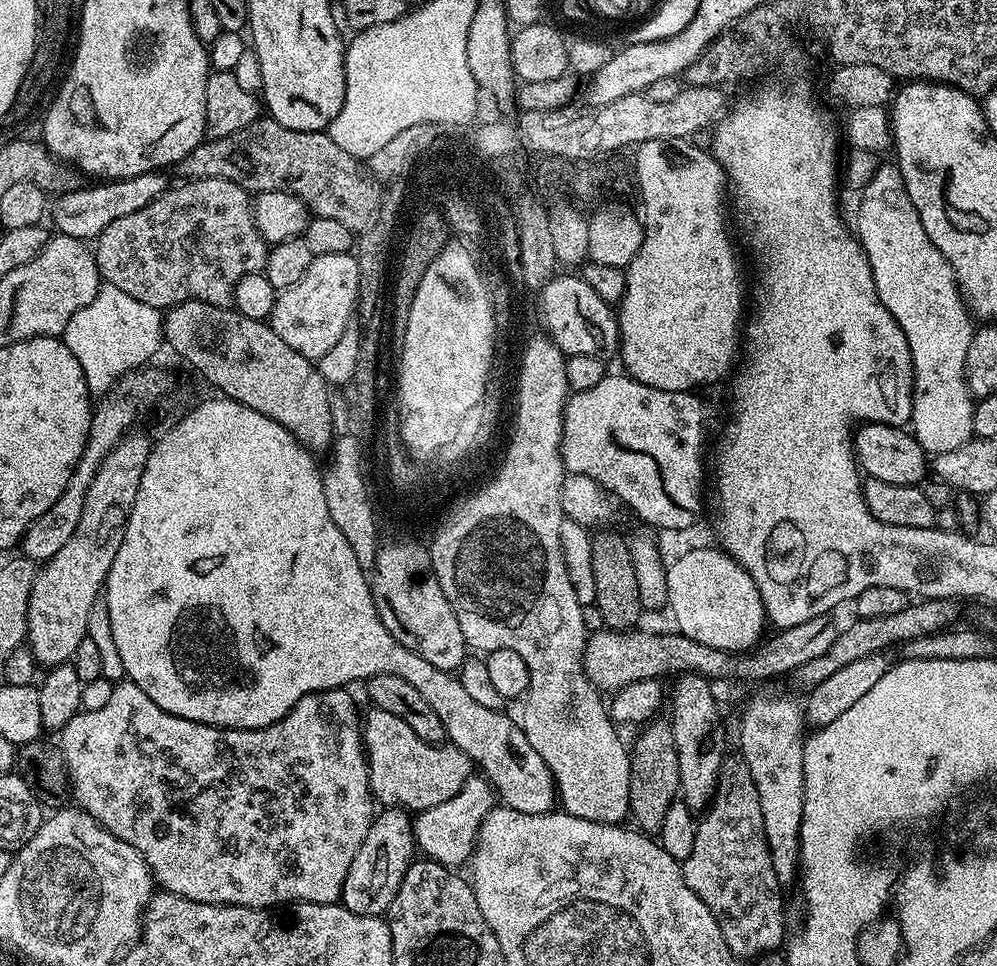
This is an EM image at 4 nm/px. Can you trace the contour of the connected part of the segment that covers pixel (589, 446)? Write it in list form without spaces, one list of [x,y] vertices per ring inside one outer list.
[[[606,374],[598,386],[590,386],[590,390],[572,392],[569,395],[568,403],[564,406],[564,429],[562,430],[562,442],[560,453],[564,459],[564,467],[568,472],[574,474],[586,474],[586,478],[594,478],[605,492],[616,496],[632,508],[632,512],[640,520],[653,524],[656,528],[665,528],[668,532],[684,532],[696,524],[700,511],[704,508],[704,404],[696,397],[695,391],[671,392],[670,390],[658,390],[654,386],[646,386],[642,382],[632,379],[627,374],[612,376]]]

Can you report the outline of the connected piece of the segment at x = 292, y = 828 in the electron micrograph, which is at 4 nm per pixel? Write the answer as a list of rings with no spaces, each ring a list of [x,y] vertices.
[[[120,682],[113,687],[110,699],[107,700],[106,706],[102,706],[102,710],[90,710],[77,712],[74,718],[70,718],[68,725],[59,733],[58,747],[60,753],[64,755],[64,761],[68,767],[68,783],[70,785],[71,799],[78,805],[81,812],[90,814],[102,825],[106,830],[110,830],[110,834],[114,834],[114,838],[122,838],[122,842],[130,842],[130,846],[134,846],[134,850],[138,850],[142,854],[142,858],[146,862],[146,866],[152,872],[152,879],[165,892],[173,892],[182,898],[190,898],[194,902],[202,902],[203,904],[233,904],[234,906],[242,906],[243,908],[272,908],[273,906],[291,906],[297,902],[301,904],[335,904],[339,901],[342,894],[342,886],[346,882],[346,874],[350,874],[350,862],[354,862],[354,858],[358,854],[358,850],[362,846],[362,842],[366,838],[366,834],[370,830],[374,819],[374,811],[372,812],[372,804],[374,805],[374,797],[372,795],[372,787],[368,781],[368,757],[364,755],[364,738],[362,735],[362,712],[356,709],[356,704],[352,701],[351,691],[342,688],[331,688],[325,692],[315,692],[314,694],[306,694],[293,706],[278,722],[274,722],[265,728],[215,728],[213,724],[203,724],[202,722],[194,722],[190,718],[178,718],[174,714],[170,714],[166,710],[159,708],[156,703],[138,685],[131,682]]]

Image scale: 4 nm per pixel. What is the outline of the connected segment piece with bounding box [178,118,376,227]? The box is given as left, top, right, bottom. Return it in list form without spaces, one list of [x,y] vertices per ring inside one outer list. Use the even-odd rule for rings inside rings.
[[[271,118],[255,120],[250,126],[217,140],[205,139],[180,160],[178,171],[188,180],[226,178],[226,182],[234,182],[250,194],[294,194],[312,216],[334,218],[346,227],[365,226],[367,213],[376,203],[376,189],[365,180],[363,163],[346,154],[338,142],[328,137],[327,131],[286,130],[286,126]]]

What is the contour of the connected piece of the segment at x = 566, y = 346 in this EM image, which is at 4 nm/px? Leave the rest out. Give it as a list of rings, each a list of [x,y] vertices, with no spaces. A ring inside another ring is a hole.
[[[557,274],[554,276],[553,284],[549,284],[544,292],[544,319],[540,322],[543,331],[549,340],[558,346],[558,350],[564,353],[565,357],[577,356],[578,354],[590,354],[601,358],[615,357],[620,347],[620,322],[613,305],[607,304],[590,286],[580,274]]]

